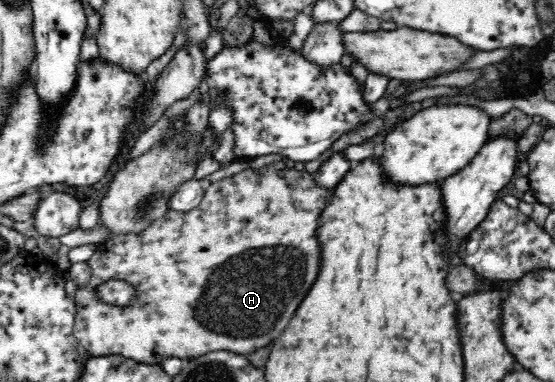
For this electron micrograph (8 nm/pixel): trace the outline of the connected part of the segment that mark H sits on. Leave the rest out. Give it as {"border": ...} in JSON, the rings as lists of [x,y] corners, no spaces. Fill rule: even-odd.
{"border":[[[275,166],[274,172],[269,175],[264,175],[264,171],[264,169],[257,172],[252,171],[252,169],[244,169],[231,177],[212,182],[206,186],[201,204],[193,210],[188,212],[168,210],[164,216],[156,218],[140,234],[116,234],[97,245],[96,252],[90,260],[87,260],[90,280],[84,286],[78,287],[74,298],[76,314],[73,335],[77,338],[79,348],[82,349],[86,357],[118,355],[138,362],[152,364],[161,364],[166,358],[180,358],[180,360],[186,362],[186,360],[202,356],[207,352],[219,350],[241,355],[249,354],[259,348],[270,346],[282,334],[282,330],[288,326],[290,318],[292,318],[298,305],[316,280],[321,259],[316,229],[319,225],[320,213],[326,210],[326,204],[332,198],[333,189],[318,186],[314,181],[313,174],[305,170],[296,171],[294,168],[286,167],[282,169]],[[108,280],[125,280],[135,288],[135,297],[128,306],[104,303],[94,293],[102,282],[108,282]]]}

